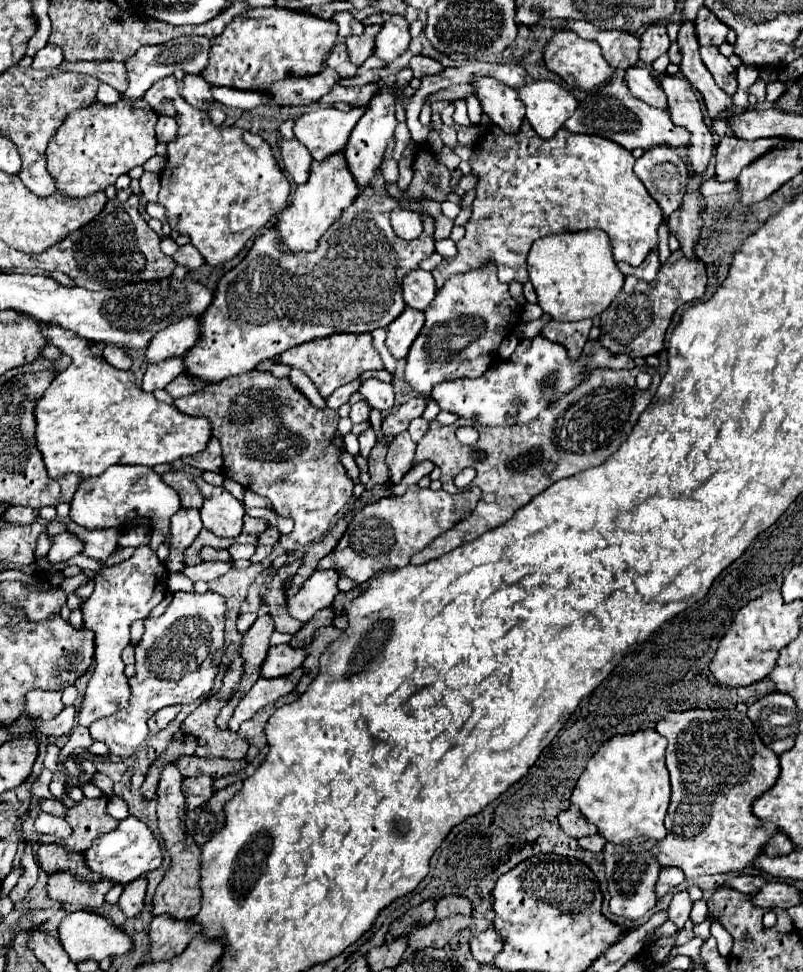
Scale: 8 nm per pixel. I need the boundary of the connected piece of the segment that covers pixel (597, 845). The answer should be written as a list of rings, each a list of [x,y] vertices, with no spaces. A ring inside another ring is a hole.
[[[595,834],[595,836],[587,836],[587,838],[579,838],[577,842],[579,842],[581,848],[591,850],[591,852],[601,852],[603,846],[605,846],[605,838],[601,838],[599,834]]]

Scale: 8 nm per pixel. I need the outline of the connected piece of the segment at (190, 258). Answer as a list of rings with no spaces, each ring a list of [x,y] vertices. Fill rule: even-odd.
[[[185,244],[185,246],[181,246],[181,248],[175,252],[173,258],[175,258],[179,264],[187,266],[189,270],[195,270],[195,268],[199,268],[199,266],[205,262],[205,258],[201,256],[201,252],[199,252],[193,244]]]

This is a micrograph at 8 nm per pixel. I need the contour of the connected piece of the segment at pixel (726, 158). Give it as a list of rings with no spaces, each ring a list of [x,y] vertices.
[[[723,136],[715,148],[717,180],[735,180],[747,164],[757,160],[757,156],[767,154],[777,142],[787,142],[787,138],[759,138],[749,142],[737,136]]]

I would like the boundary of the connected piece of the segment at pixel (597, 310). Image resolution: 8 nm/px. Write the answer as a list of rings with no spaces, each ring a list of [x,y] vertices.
[[[601,230],[563,232],[563,234],[539,238],[529,250],[527,272],[529,272],[529,280],[533,282],[533,288],[537,292],[537,304],[543,308],[543,312],[551,314],[553,320],[561,320],[561,322],[595,318],[613,302],[613,298],[623,288],[623,280],[625,280],[625,276],[621,274],[621,270],[617,268],[617,264],[613,260],[611,240]]]

